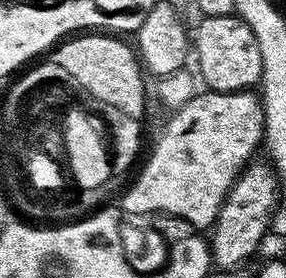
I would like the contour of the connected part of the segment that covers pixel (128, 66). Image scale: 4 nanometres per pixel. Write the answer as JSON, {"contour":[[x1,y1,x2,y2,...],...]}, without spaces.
{"contour":[[85,33,59,43,50,54,50,62,71,74,82,87,109,107,120,109,122,116,139,117,145,111,145,85,142,66,136,52,116,36,107,33]]}

